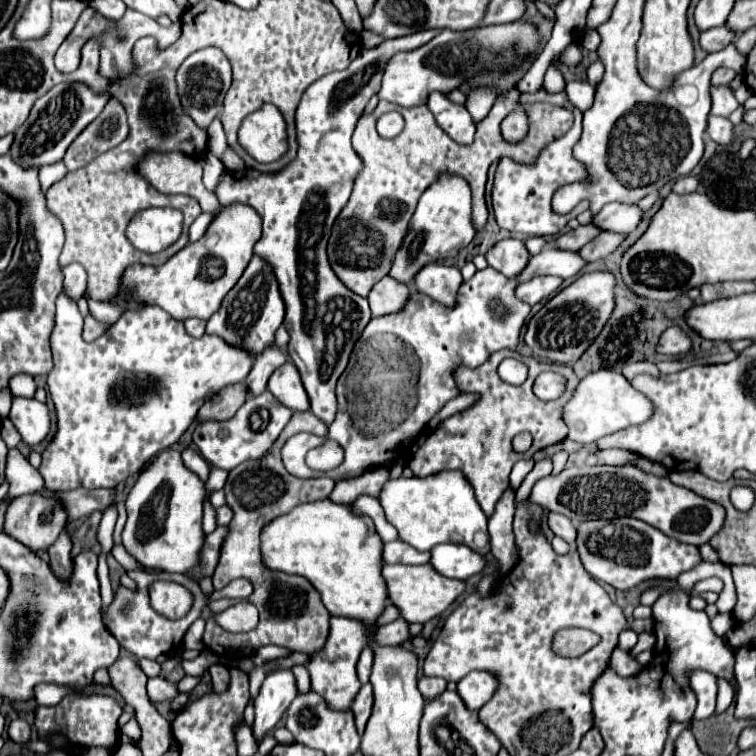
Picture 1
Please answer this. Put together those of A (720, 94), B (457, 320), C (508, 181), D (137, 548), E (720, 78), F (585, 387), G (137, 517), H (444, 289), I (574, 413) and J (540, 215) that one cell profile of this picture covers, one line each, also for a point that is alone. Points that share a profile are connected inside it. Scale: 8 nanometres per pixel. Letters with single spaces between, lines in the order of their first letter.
A
B
C J
D G
E
F I
H

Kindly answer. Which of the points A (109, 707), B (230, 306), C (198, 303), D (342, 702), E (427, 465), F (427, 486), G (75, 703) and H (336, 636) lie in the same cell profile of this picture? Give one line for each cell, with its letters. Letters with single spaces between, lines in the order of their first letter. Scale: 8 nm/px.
A G
B
C
D H
E
F

